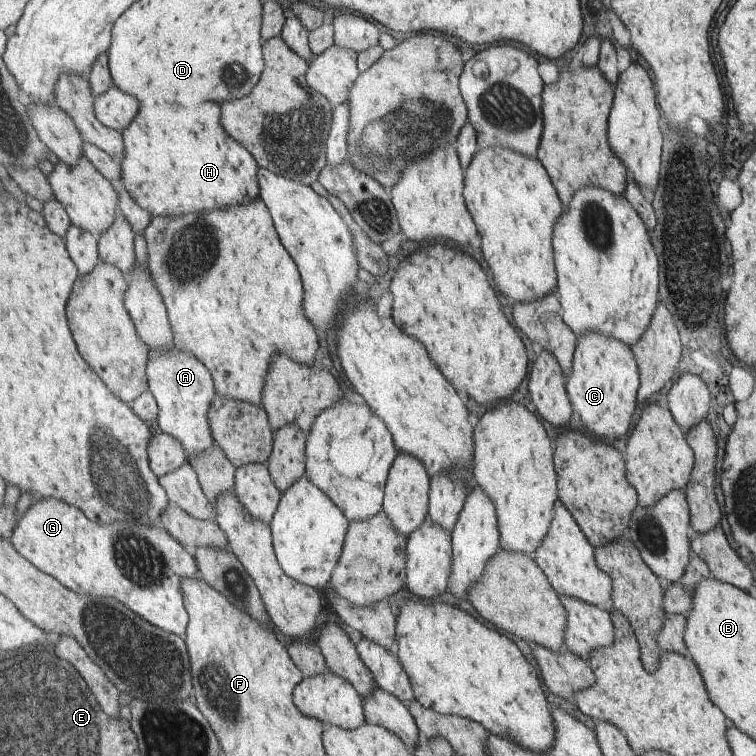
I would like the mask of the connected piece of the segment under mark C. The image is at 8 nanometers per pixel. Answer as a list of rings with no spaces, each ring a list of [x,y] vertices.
[[[599,331],[586,332],[578,339],[572,371],[567,381],[570,399],[587,430],[600,436],[601,440],[605,440],[605,442],[610,443],[609,438],[616,438],[614,441],[612,439],[611,444],[621,442],[620,436],[625,436],[633,426],[633,416],[635,416],[635,410],[639,404],[640,368],[632,347],[625,341]]]

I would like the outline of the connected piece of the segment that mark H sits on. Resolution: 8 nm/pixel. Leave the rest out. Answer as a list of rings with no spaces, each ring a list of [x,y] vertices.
[[[139,100],[139,112],[124,133],[123,158],[120,161],[120,184],[153,218],[205,214],[213,209],[228,209],[244,205],[260,197],[260,164],[253,153],[235,140],[222,123],[223,108],[219,102],[201,102],[197,106],[183,106],[179,102],[157,102],[153,106]]]

